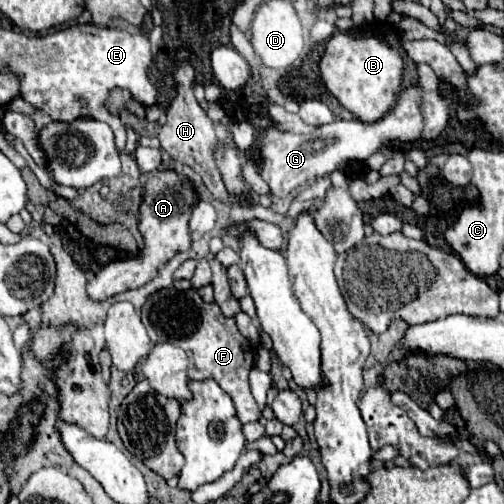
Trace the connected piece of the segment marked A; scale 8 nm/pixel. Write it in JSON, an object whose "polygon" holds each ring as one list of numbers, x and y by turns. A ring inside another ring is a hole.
{"polygon":[[175,170,153,172,145,184,143,204,141,204,141,214,139,214,139,230,143,232,143,238,145,238,143,252,137,258,111,262,109,266,105,266,95,278,87,282,89,298,107,300,113,294,125,292,129,288,139,288,157,274,163,262,169,262,177,252,189,250,191,232,189,232,187,222,189,222,191,208,195,206,195,202,197,202,197,194,189,180,179,176]]}

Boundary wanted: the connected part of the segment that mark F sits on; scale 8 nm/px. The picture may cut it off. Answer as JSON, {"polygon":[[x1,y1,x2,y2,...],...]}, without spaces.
{"polygon":[[167,288,167,290,159,290,147,298,147,302,143,304,143,310,141,310,141,320,143,320,143,326,147,328,151,342,171,342,175,346,181,346,187,352,187,356,189,356,189,380,215,380,235,402,239,420,243,424,259,420,259,408,257,408,253,394,251,394,251,388,249,388,249,370,253,368,253,356,255,356,253,348,251,348,249,340,239,334,235,320,223,318,217,304,205,304,197,290,179,292,175,288]]}

